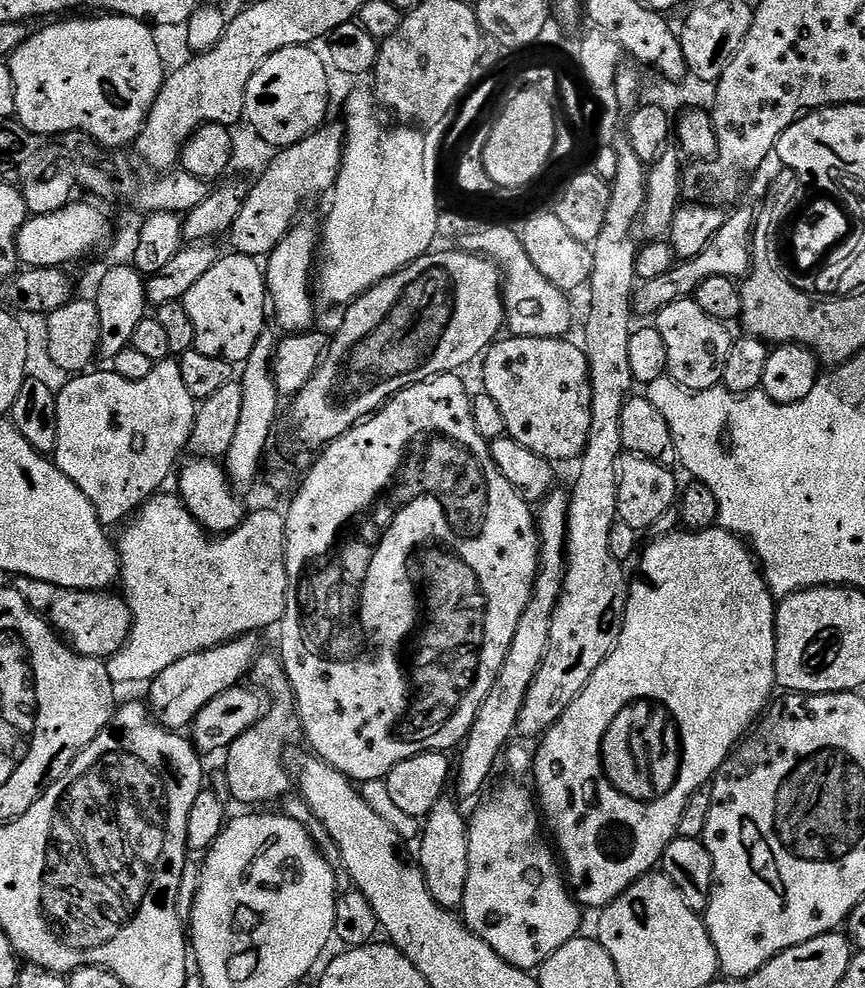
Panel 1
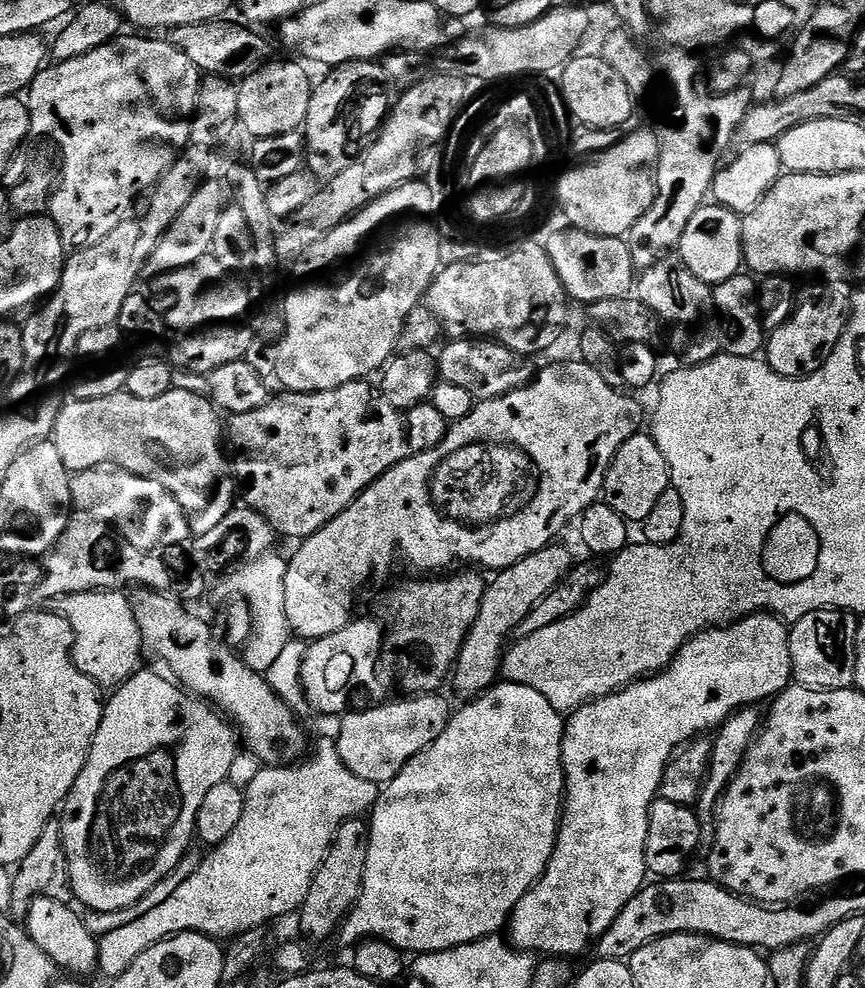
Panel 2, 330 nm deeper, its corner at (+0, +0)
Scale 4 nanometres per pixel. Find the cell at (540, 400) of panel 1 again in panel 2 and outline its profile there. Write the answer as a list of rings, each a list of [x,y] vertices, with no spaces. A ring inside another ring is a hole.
[[[456,338],[446,344],[438,352],[439,379],[445,384],[462,386],[462,390],[468,391],[478,402],[499,400],[533,379],[533,361],[510,351],[504,344],[497,344],[495,339]]]

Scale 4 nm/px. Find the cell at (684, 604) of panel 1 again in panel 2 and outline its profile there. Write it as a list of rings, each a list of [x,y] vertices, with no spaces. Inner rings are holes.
[[[757,614],[745,616],[737,620],[735,624],[729,624],[722,628],[709,628],[698,633],[697,636],[687,640],[678,650],[678,654],[669,662],[663,672],[655,673],[643,680],[637,680],[635,684],[629,684],[626,688],[604,697],[603,700],[594,700],[591,704],[581,704],[575,712],[567,717],[564,725],[564,741],[561,744],[561,762],[564,764],[564,800],[563,815],[560,818],[559,832],[556,835],[556,845],[553,848],[552,857],[548,868],[543,876],[518,902],[518,906],[512,911],[510,940],[516,946],[530,946],[536,954],[547,954],[552,958],[573,958],[579,952],[584,952],[593,947],[600,936],[606,932],[618,918],[618,914],[638,894],[646,883],[646,834],[648,833],[648,815],[650,806],[658,799],[660,783],[664,768],[672,760],[672,755],[680,751],[681,747],[689,740],[695,740],[719,729],[720,725],[727,722],[729,716],[741,708],[751,708],[759,705],[759,700],[771,701],[780,695],[785,688],[793,683],[792,659],[790,658],[790,642],[788,634],[790,628],[779,616],[771,614]]]

